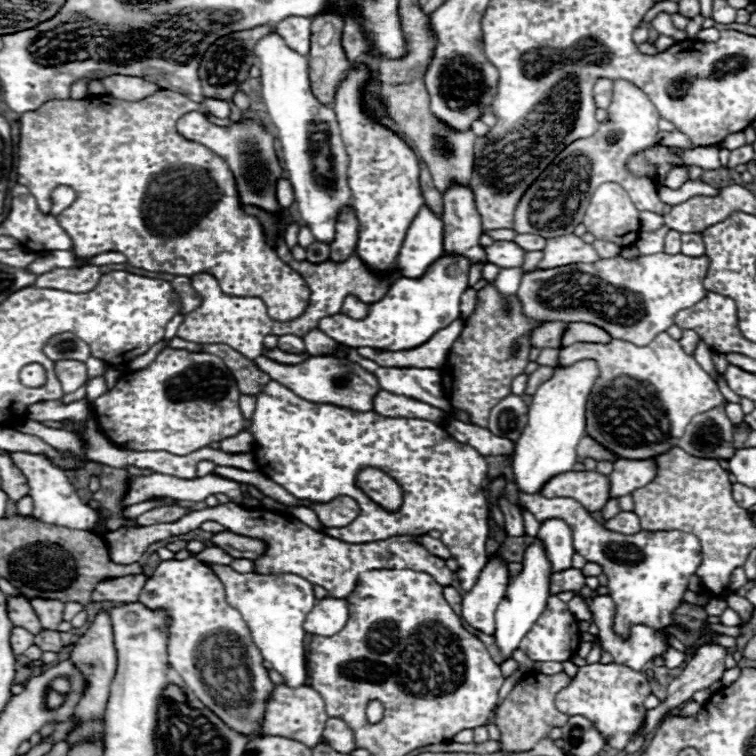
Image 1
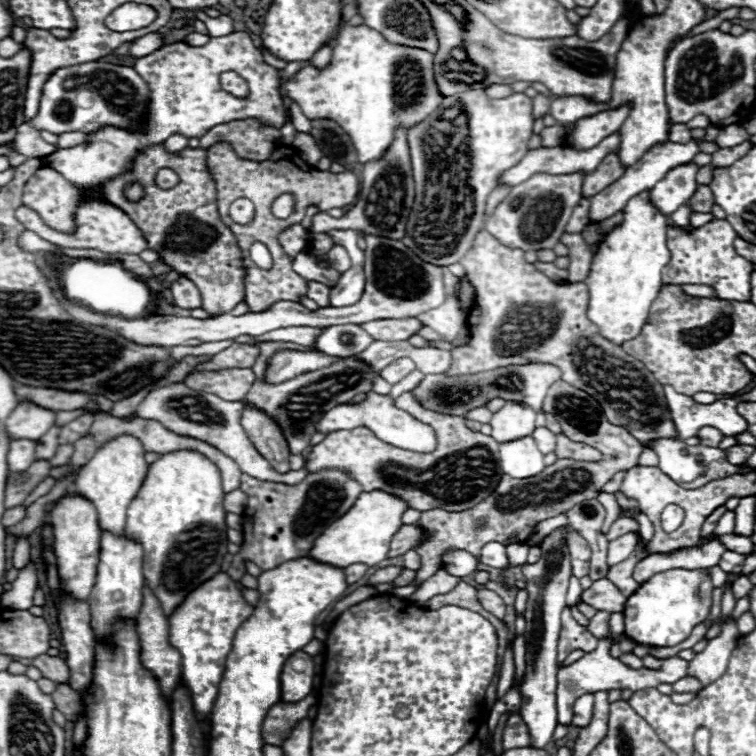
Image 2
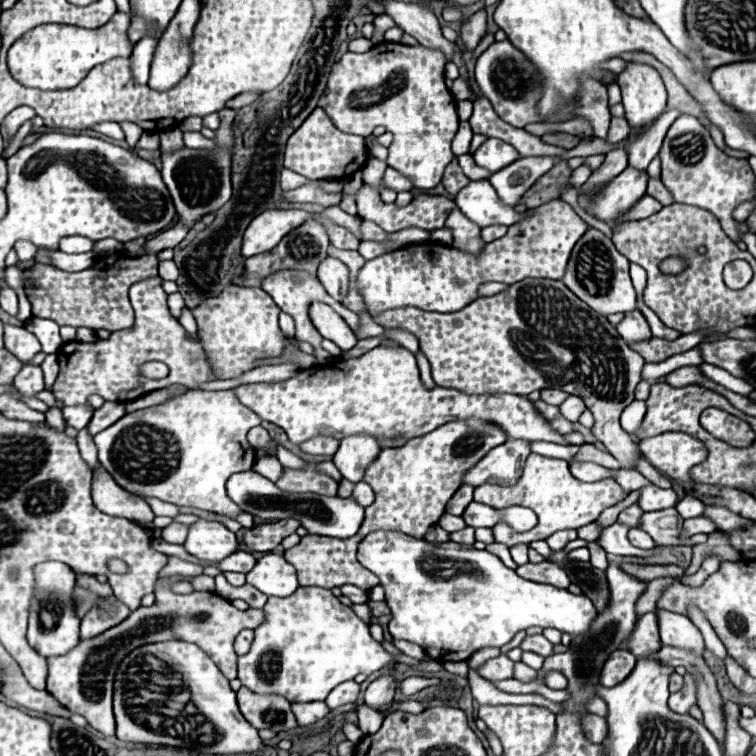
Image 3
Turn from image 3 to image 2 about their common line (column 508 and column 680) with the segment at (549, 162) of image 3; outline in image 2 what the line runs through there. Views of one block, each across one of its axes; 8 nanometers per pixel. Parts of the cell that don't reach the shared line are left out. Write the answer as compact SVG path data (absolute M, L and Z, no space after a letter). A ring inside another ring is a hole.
M690 162L688 166L676 166L676 170L670 170L652 190L652 200L656 208L664 214L672 214L678 210L698 188L696 174L700 166Z

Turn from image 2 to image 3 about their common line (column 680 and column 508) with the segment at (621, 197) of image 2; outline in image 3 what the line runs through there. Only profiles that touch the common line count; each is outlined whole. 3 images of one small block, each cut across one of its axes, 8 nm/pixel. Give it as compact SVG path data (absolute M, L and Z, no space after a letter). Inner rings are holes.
M488 138L482 142L482 146L474 152L474 160L478 166L498 172L504 166L508 166L510 162L518 160L518 152L514 146L506 144L500 138Z

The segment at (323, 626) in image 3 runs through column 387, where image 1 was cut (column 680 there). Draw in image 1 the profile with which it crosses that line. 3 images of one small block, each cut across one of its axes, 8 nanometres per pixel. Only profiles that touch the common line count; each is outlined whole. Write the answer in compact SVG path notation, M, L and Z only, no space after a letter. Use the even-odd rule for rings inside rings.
M668 648L668 650L662 654L662 658L664 658L664 666L666 666L666 668L678 668L678 666L684 664L686 654L680 652L680 650L676 650L676 648Z

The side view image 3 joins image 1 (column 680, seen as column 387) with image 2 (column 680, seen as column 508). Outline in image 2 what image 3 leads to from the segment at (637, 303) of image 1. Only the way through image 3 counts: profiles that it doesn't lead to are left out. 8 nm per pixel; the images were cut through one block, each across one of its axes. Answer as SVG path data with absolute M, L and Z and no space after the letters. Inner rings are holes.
M714 218L708 224L684 232L678 226L668 226L668 250L670 262L664 266L666 284L708 284L716 290L716 296L722 300L748 302L750 300L750 274L752 264L746 258L740 258L734 250L736 232L728 220Z

